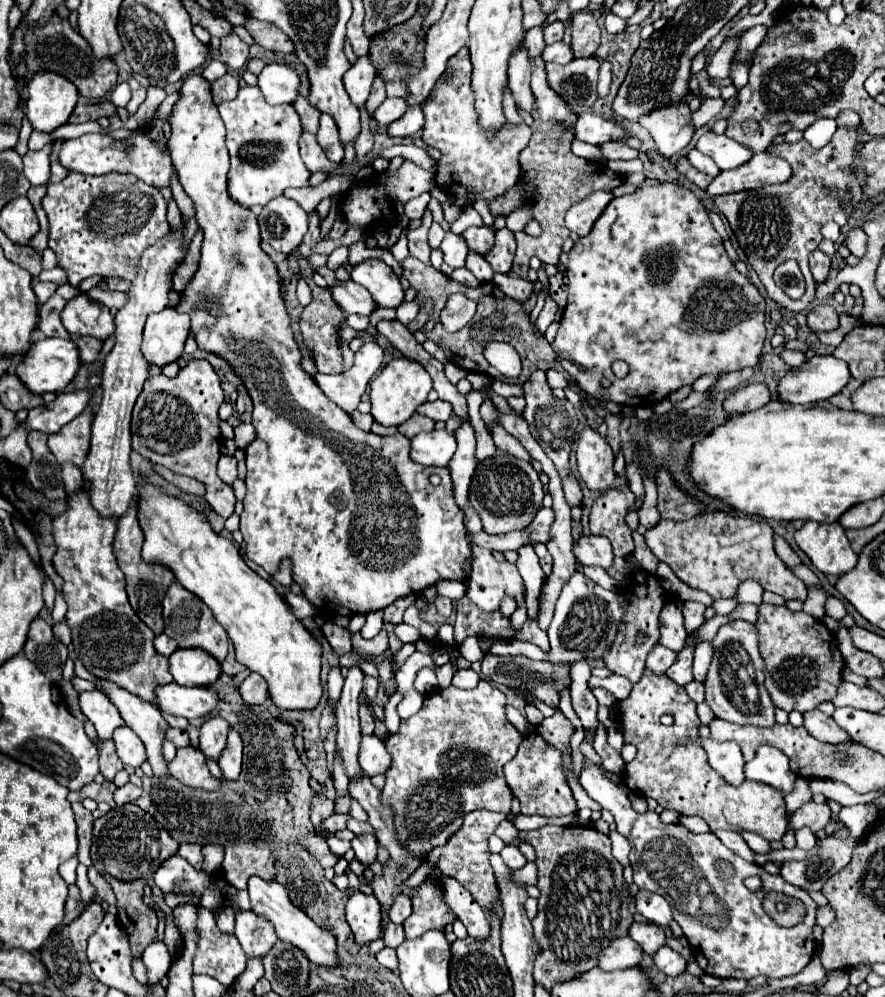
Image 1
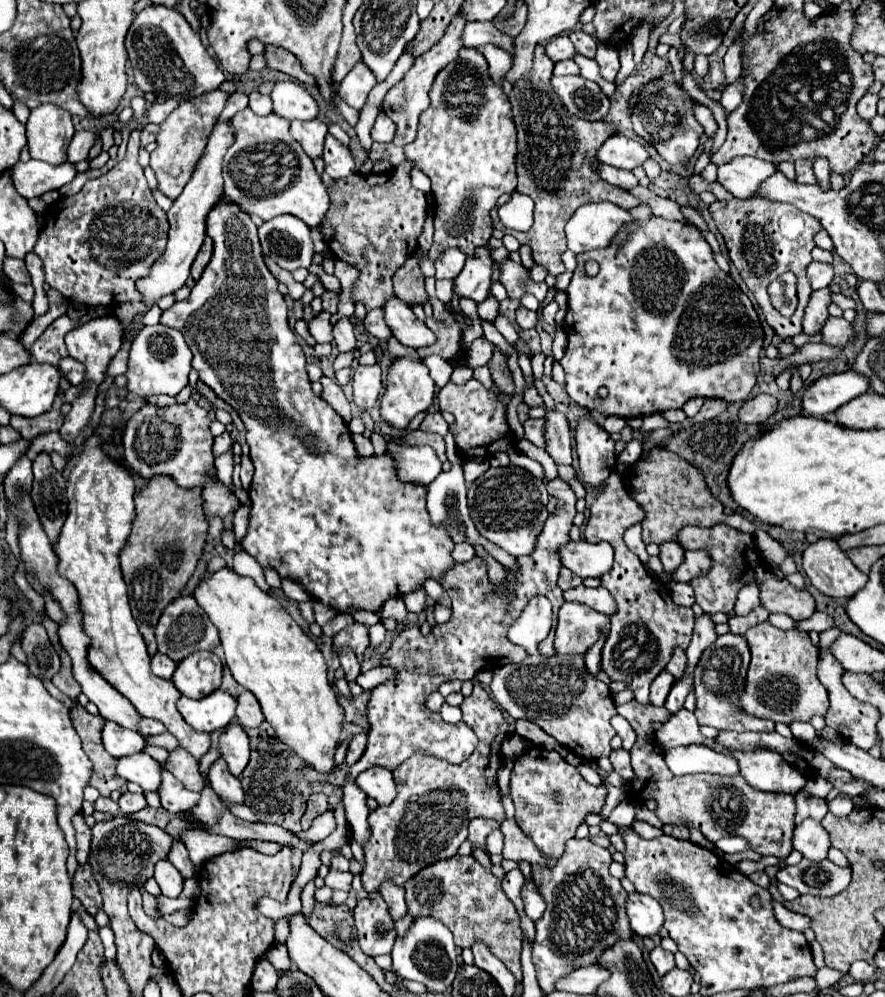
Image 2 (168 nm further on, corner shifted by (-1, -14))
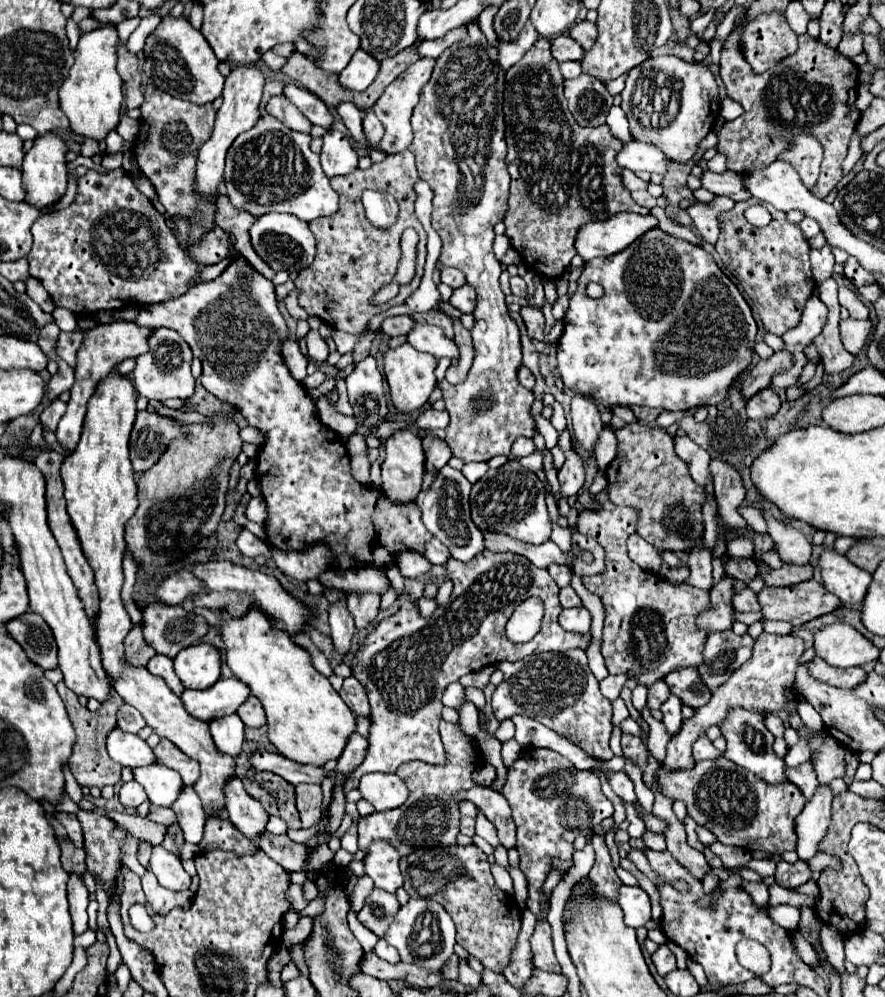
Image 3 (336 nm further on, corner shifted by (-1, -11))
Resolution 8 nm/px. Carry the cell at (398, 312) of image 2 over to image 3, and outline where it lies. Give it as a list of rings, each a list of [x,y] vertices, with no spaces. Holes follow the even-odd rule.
[[[416,324],[416,328],[408,334],[408,342],[416,350],[432,354],[434,358],[460,358],[456,342],[446,338],[442,328],[438,328],[438,326]]]

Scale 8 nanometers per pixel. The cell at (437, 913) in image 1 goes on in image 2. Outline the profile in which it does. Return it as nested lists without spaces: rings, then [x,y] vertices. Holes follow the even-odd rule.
[[[464,857],[462,861],[446,859],[432,863],[412,877],[406,885],[406,905],[412,919],[432,917],[442,921],[454,935],[458,947],[470,947],[474,939],[482,939],[490,951],[506,963],[518,981],[522,981],[520,971],[520,951],[522,951],[522,929],[520,917],[514,903],[502,889],[502,881],[486,871],[474,857]]]

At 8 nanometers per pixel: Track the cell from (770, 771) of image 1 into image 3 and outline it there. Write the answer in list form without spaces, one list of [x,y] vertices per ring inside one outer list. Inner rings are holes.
[[[730,708],[730,716],[726,716],[726,720],[722,720],[722,724],[718,726],[722,736],[728,742],[724,756],[728,760],[732,760],[734,764],[754,772],[756,776],[760,776],[768,784],[780,784],[780,782],[786,780],[786,776],[784,776],[784,766],[786,764],[772,750],[774,734],[766,728],[764,718],[766,716],[762,712],[750,712],[748,708]]]

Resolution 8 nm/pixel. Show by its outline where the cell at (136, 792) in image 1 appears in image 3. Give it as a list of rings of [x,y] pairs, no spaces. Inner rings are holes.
[[[130,780],[130,782],[122,784],[122,788],[120,788],[120,802],[126,808],[138,808],[146,800],[148,800],[148,796],[146,796],[144,788],[136,780]]]

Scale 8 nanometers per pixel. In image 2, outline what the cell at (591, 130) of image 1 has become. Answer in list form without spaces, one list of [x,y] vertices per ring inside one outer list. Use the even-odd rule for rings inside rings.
[[[612,135],[598,147],[596,157],[598,157],[598,161],[608,163],[618,169],[634,169],[648,159],[648,151],[636,139]]]

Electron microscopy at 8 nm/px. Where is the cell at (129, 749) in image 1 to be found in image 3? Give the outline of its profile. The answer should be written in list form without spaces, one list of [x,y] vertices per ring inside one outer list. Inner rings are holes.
[[[158,762],[144,768],[134,768],[134,780],[144,786],[152,804],[164,808],[170,808],[184,788],[184,782],[178,772]]]

